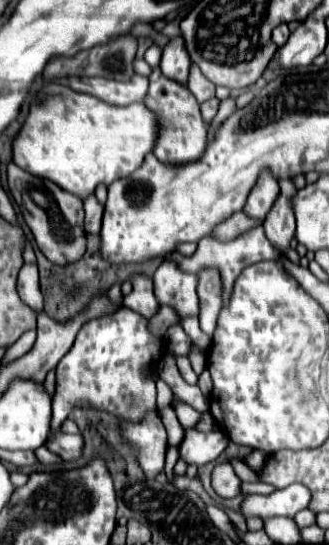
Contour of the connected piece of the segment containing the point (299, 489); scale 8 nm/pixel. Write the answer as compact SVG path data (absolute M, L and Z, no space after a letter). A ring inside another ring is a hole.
M290 485L270 495L246 495L242 501L242 515L270 519L270 517L294 517L310 503L310 491L304 485Z

